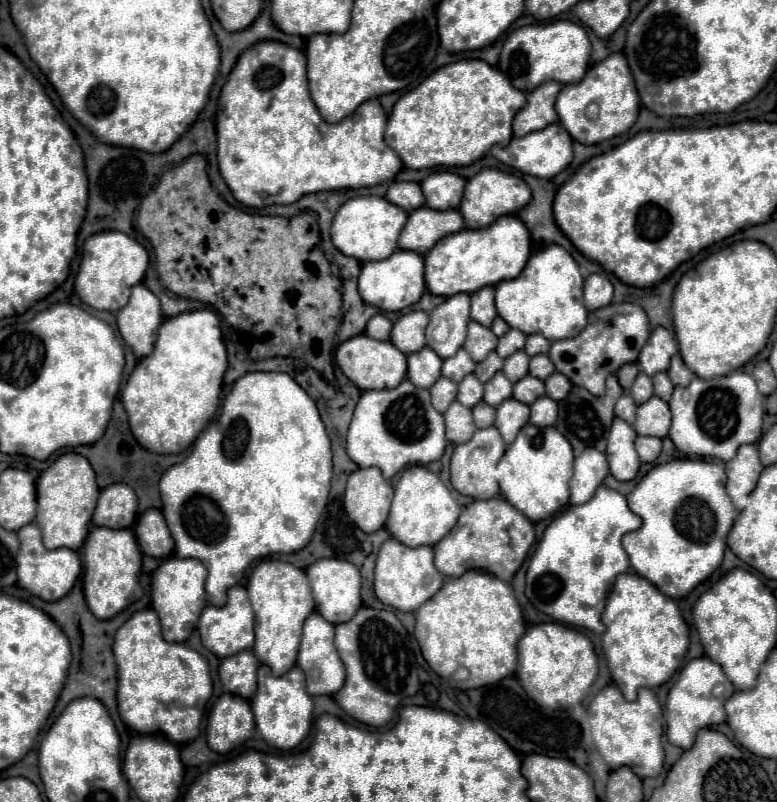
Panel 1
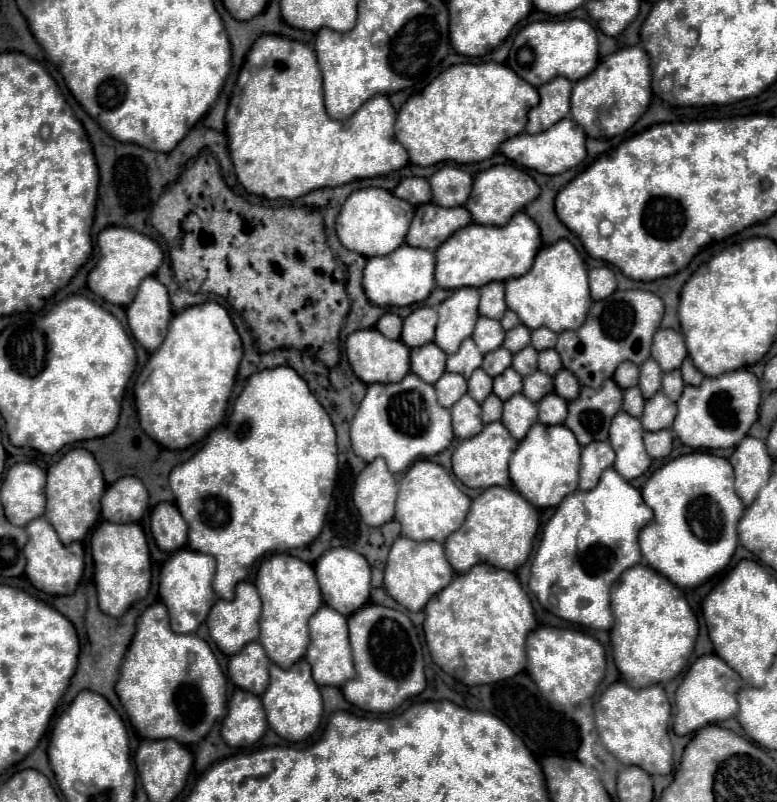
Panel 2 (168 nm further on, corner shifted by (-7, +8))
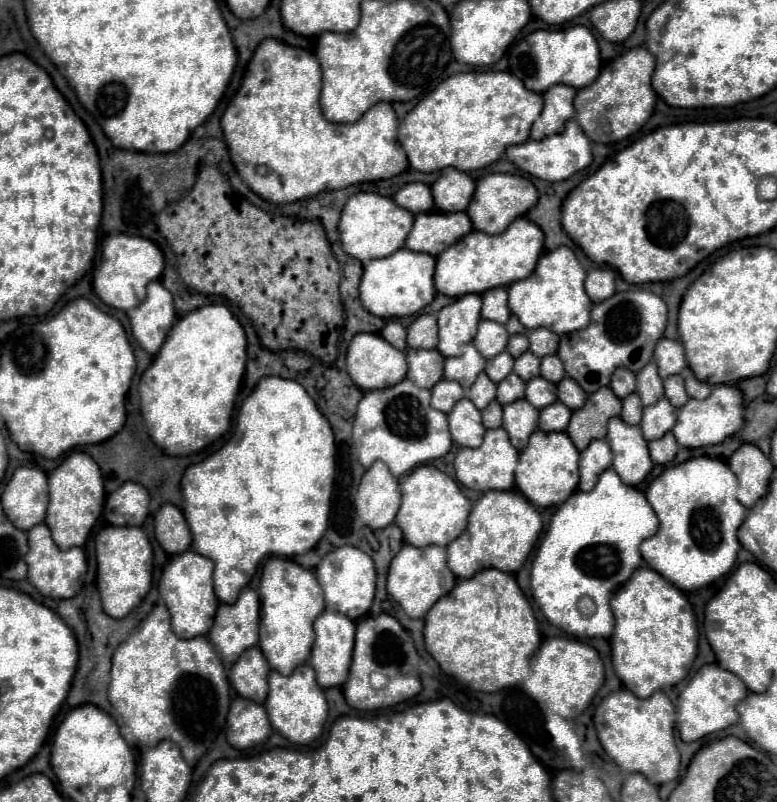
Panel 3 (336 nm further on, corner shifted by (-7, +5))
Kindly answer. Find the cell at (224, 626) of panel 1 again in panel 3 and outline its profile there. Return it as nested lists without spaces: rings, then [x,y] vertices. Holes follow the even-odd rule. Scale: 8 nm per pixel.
[[[244,588],[234,604],[220,604],[214,626],[208,634],[216,652],[226,664],[258,644],[260,598],[252,588]]]

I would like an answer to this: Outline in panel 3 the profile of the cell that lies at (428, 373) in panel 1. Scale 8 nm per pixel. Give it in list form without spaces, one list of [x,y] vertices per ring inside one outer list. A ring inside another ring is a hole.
[[[408,350],[408,374],[416,386],[432,388],[438,380],[442,380],[444,372],[444,356],[438,350]]]

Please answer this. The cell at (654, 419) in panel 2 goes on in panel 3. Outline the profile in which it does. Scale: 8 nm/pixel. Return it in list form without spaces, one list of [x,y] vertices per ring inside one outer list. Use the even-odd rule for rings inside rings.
[[[662,398],[660,402],[644,408],[640,428],[646,440],[656,440],[662,438],[666,432],[670,432],[674,424],[676,424],[676,408],[666,398]]]

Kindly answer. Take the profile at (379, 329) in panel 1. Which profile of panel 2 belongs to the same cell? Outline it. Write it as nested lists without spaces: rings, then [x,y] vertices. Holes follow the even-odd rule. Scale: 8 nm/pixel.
[[[384,313],[380,317],[380,323],[376,323],[376,329],[388,337],[388,339],[400,339],[400,331],[402,331],[402,319],[396,313]]]

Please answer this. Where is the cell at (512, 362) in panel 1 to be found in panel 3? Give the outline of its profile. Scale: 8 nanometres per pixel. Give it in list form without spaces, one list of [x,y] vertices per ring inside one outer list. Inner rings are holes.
[[[524,352],[520,358],[516,358],[514,372],[516,372],[524,382],[528,382],[530,378],[534,378],[534,376],[540,374],[540,358],[536,358],[532,352]]]

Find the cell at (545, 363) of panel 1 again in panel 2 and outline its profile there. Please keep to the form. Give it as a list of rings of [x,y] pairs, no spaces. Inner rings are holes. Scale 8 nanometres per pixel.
[[[554,349],[540,351],[540,353],[538,353],[538,369],[544,371],[546,375],[556,375],[556,373],[562,369],[560,355],[558,355]]]

